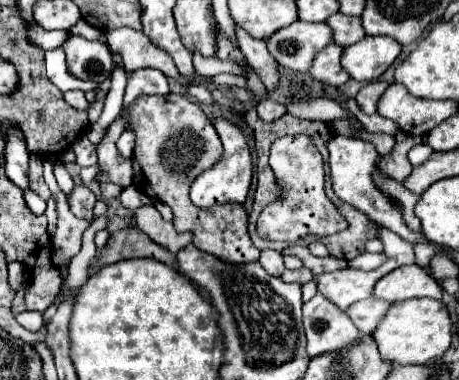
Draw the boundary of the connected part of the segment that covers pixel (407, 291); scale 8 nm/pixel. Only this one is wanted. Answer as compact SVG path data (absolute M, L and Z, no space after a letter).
M409 264L383 276L375 284L375 296L389 302L401 302L423 296L439 300L443 296L443 288L425 268L417 264Z

